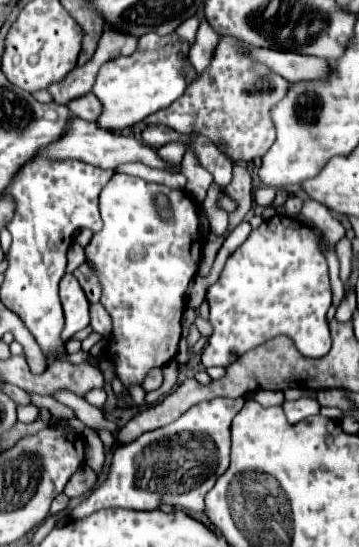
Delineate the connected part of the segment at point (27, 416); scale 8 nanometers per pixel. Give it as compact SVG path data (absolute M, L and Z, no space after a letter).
M18 405L18 419L22 423L30 423L34 421L38 415L38 409L34 405Z

